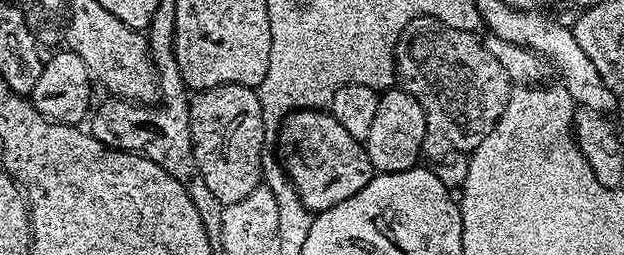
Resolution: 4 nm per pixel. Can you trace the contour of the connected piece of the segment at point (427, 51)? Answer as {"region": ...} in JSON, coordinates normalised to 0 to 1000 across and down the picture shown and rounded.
{"region":[[[708,98],[671,102],[651,106],[639,137],[633,180],[633,286],[644,353],[668,380],[668,412],[681,427],[684,533],[678,557],[678,608],[699,631],[747,612],[761,592],[764,569],[771,569],[771,553],[777,553],[777,537],[792,506],[819,376],[822,329],[796,224],[784,208],[772,149],[768,157],[753,122],[734,122]]]}

